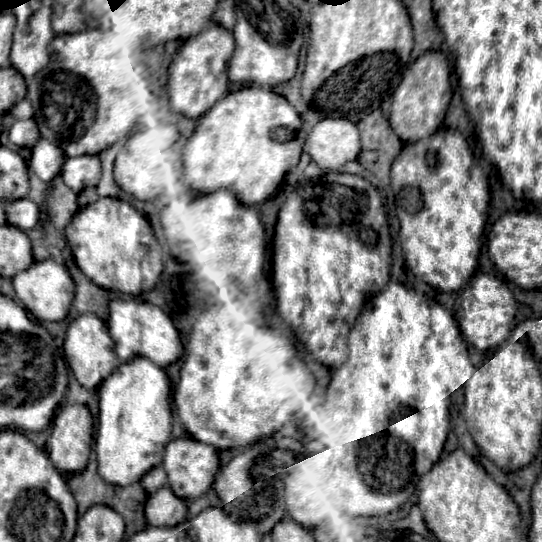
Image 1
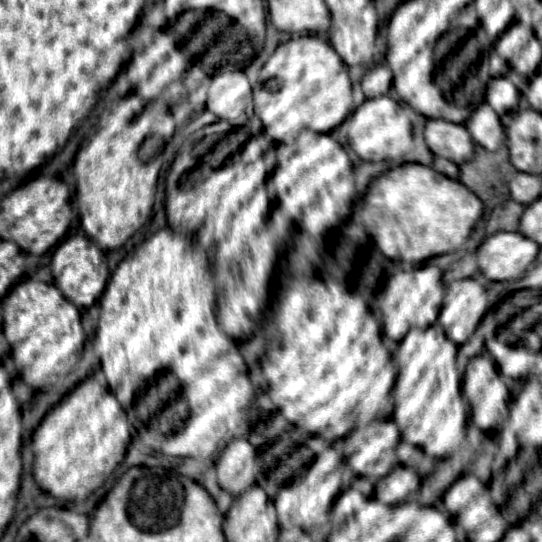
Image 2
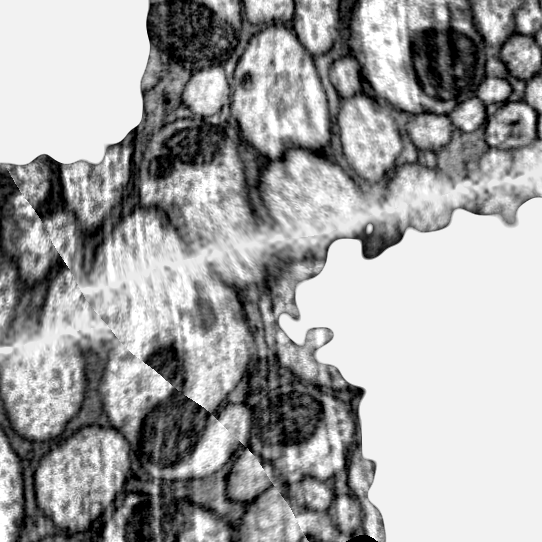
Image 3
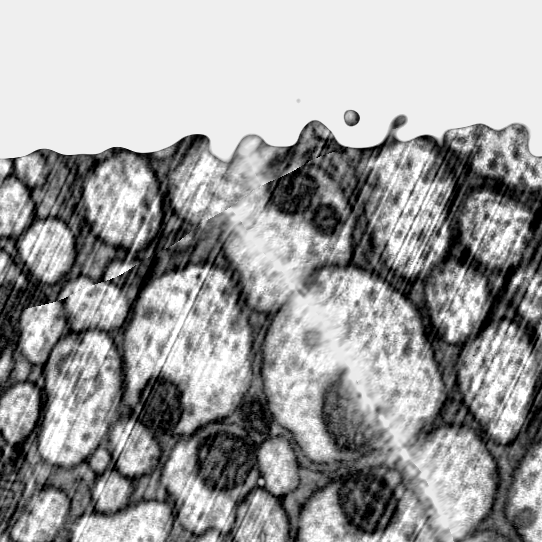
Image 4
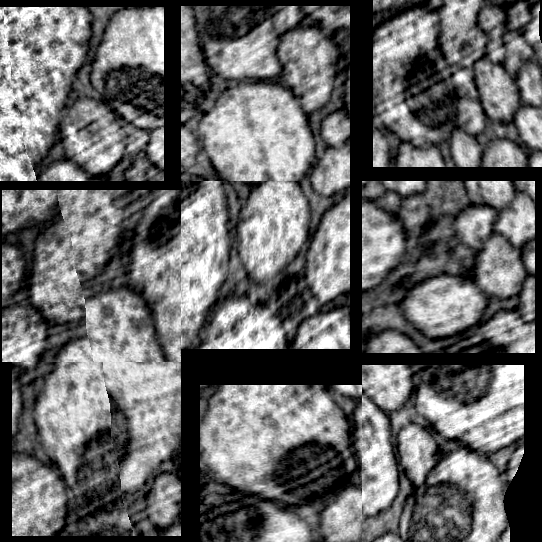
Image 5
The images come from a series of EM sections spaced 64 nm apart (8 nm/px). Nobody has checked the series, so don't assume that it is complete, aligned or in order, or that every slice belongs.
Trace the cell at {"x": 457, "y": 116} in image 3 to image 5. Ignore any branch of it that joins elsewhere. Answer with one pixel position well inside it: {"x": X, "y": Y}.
{"x": 465, "y": 151}

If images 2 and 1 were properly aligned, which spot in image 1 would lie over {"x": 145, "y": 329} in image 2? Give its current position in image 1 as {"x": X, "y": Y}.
{"x": 421, "y": 372}

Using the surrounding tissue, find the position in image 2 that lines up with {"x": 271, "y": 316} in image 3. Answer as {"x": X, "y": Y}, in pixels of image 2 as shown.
{"x": 276, "y": 372}

